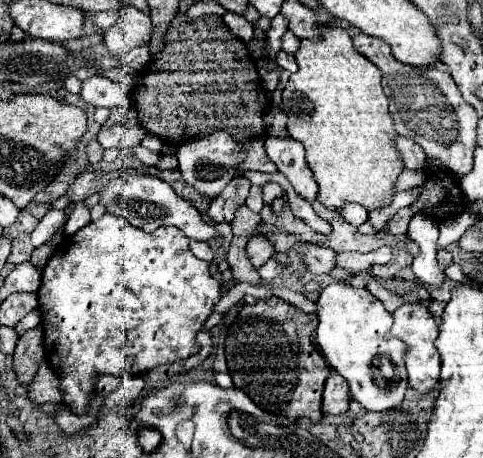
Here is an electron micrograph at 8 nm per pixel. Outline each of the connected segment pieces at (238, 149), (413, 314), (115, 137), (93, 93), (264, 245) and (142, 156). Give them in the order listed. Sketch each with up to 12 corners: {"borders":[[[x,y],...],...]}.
{"borders":[[[216,130],[180,146],[196,192],[220,196],[244,170],[276,172],[264,140]],[[422,302],[394,310],[388,334],[408,346],[408,384],[440,380],[438,324]],[[124,124],[102,128],[98,142],[102,148],[116,148]],[[104,76],[82,82],[80,98],[92,106],[126,108],[130,88]],[[250,238],[246,244],[248,260],[256,268],[272,256],[268,240]],[[142,144],[136,146],[134,156],[146,164],[156,166],[160,154],[150,152]]]}

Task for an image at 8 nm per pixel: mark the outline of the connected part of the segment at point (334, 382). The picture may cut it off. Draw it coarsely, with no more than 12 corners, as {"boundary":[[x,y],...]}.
{"boundary":[[332,372],[324,384],[322,412],[342,414],[350,394],[346,380]]}

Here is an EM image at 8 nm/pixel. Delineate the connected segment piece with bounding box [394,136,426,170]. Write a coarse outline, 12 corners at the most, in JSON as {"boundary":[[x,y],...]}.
{"boundary":[[398,136],[394,140],[404,168],[422,170],[420,146]]}

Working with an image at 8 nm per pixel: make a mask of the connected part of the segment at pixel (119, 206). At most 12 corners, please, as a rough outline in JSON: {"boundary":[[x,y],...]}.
{"boundary":[[124,172],[98,204],[136,228],[172,224],[188,238],[218,236],[156,176]]}

